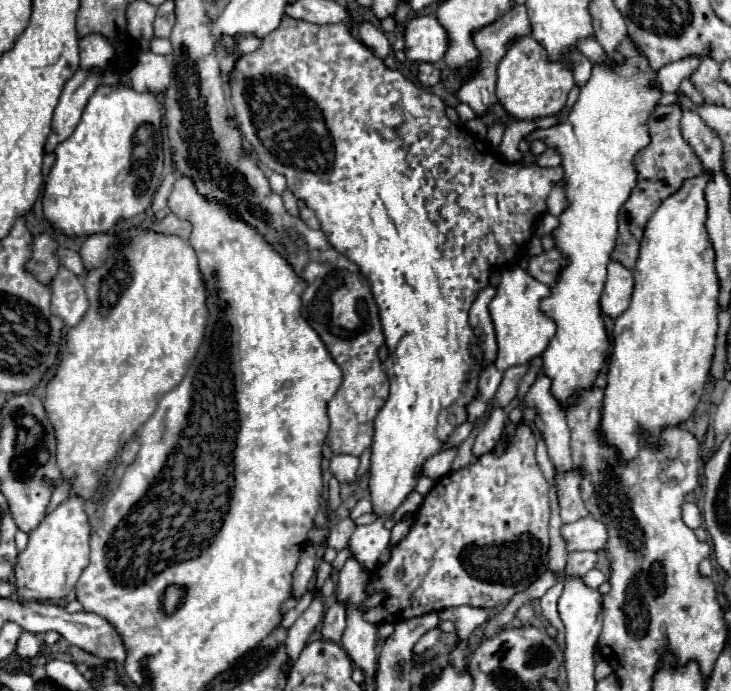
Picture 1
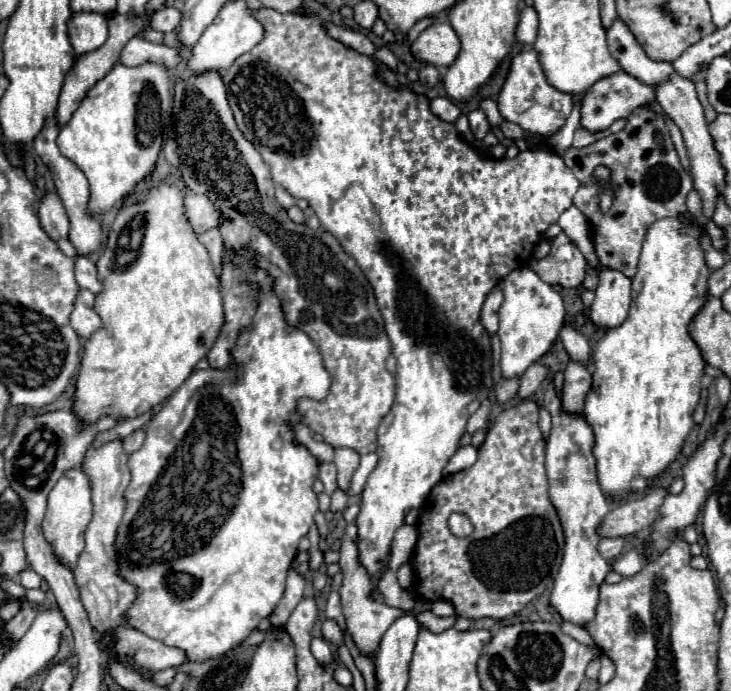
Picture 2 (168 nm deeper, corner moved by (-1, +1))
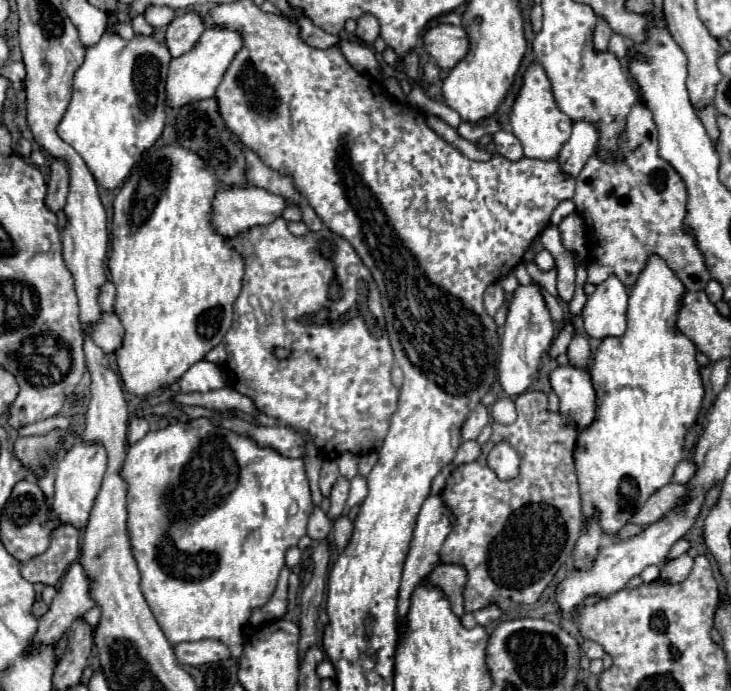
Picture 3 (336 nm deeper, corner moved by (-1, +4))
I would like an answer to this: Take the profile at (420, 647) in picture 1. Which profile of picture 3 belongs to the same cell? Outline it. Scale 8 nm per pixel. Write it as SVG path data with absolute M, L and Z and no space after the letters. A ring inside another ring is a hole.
M440 562L432 574L430 574L430 584L440 586L452 604L452 612L456 616L464 616L464 586L466 586L466 570L458 564L444 564Z

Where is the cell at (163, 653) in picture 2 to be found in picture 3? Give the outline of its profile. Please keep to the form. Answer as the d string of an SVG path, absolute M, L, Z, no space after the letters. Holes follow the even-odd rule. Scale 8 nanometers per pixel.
M198 640L198 642L182 642L174 646L176 658L180 664L200 666L210 662L220 662L230 658L230 650L220 640Z

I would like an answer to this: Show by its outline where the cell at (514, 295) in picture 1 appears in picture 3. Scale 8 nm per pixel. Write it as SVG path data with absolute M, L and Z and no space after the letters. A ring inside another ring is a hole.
M538 284L518 286L514 292L514 300L508 308L504 336L502 336L500 362L498 362L500 386L504 388L508 396L520 396L532 386L532 382L538 378L540 360L544 352L548 350L548 346L552 344L552 338L554 338L554 322L540 294L540 286Z

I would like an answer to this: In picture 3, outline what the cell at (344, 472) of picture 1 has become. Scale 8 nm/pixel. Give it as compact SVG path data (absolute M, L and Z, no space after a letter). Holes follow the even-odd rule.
M350 452L340 454L336 462L338 462L340 474L342 474L344 478L352 480L352 478L358 474L358 456L356 456L356 454L350 454Z

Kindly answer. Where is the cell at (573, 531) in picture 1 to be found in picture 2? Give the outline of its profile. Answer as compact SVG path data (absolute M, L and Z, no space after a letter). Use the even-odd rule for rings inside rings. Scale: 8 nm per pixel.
M650 489L644 497L632 497L616 505L600 527L600 537L626 537L632 533L646 531L660 515L666 489Z

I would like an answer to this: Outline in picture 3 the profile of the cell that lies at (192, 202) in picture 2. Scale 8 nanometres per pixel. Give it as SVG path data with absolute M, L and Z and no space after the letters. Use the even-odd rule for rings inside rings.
M232 188L232 190L220 190L214 198L214 210L212 210L212 222L216 232L224 236L236 236L240 232L246 232L254 226L270 224L272 220L282 216L282 210L292 204L292 200L284 196L270 194L262 188Z

